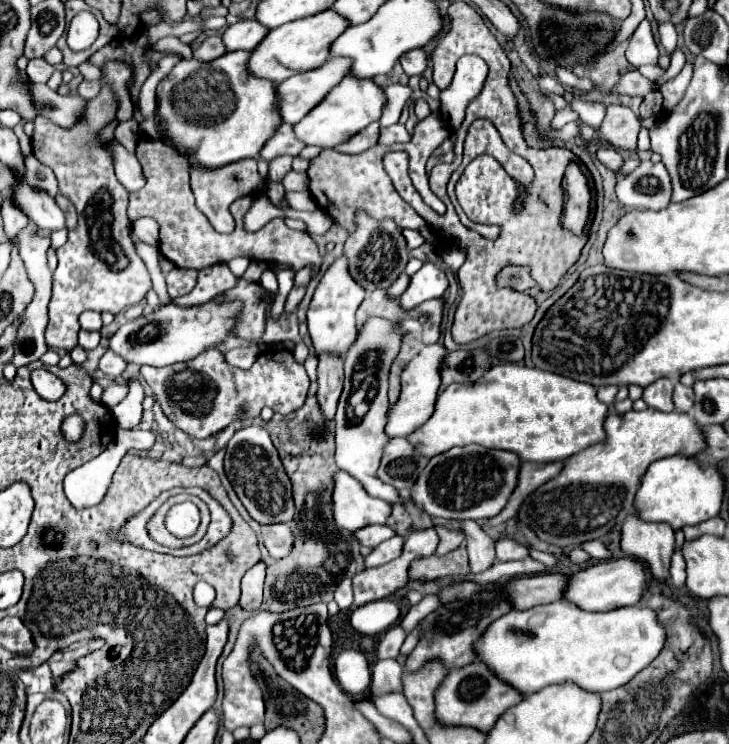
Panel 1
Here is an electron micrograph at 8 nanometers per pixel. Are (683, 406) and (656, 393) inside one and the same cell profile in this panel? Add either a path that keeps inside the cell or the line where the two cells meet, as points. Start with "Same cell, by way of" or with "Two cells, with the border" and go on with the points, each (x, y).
Two cells, with the border (675, 384), (673, 390), (673, 402), (675, 410)

